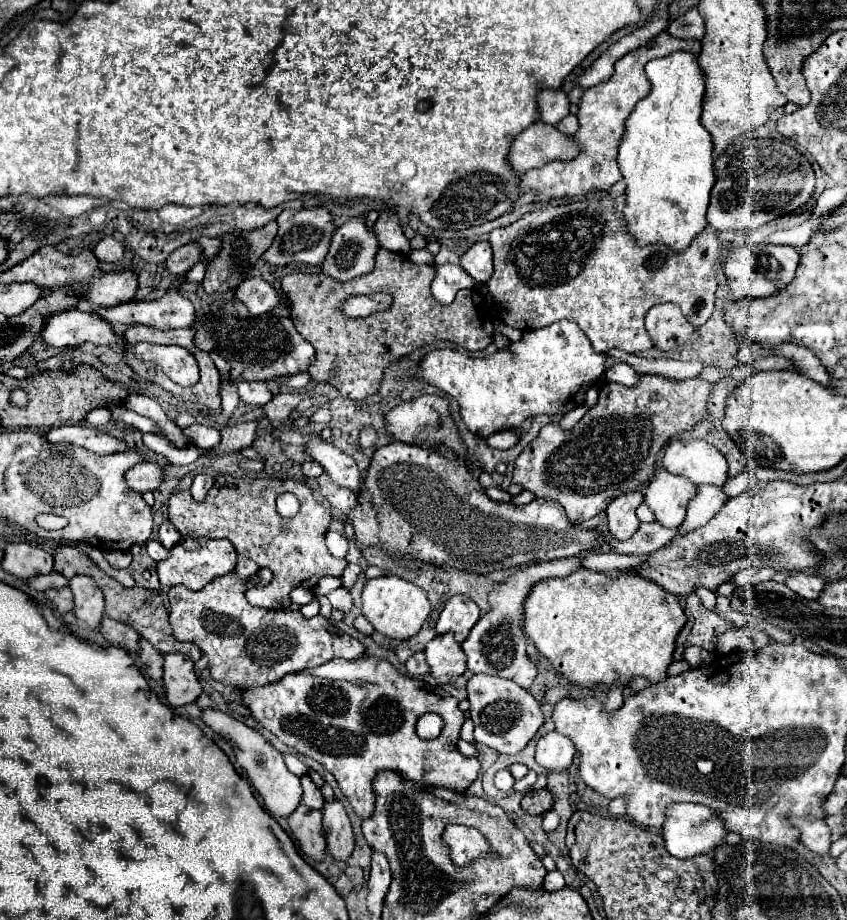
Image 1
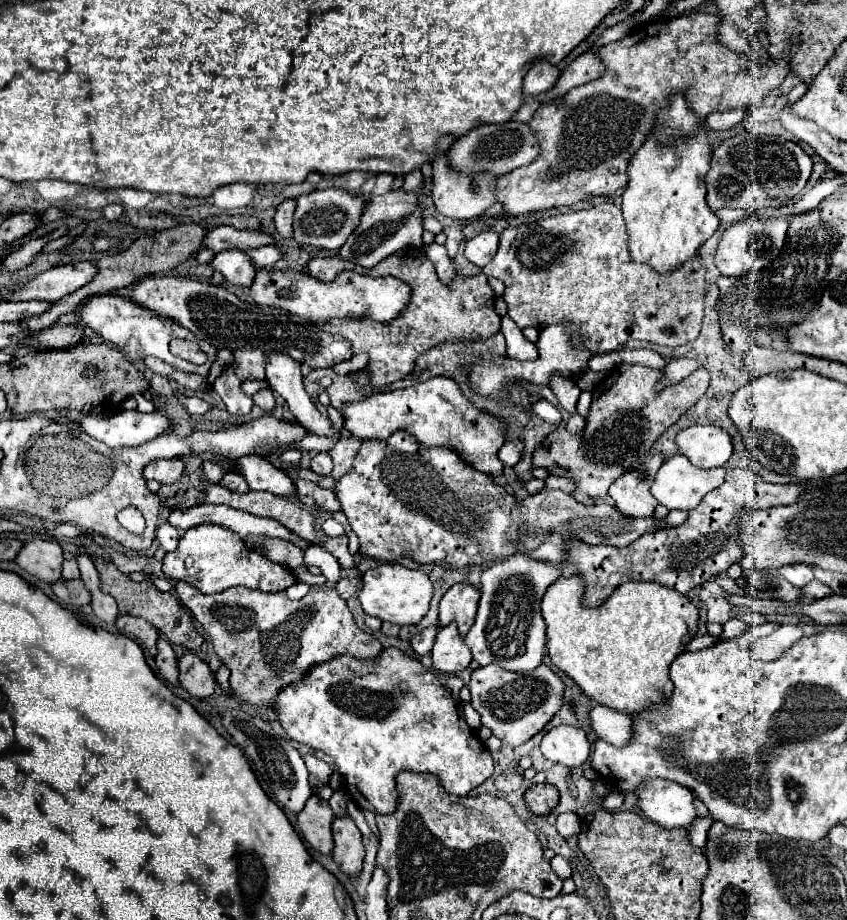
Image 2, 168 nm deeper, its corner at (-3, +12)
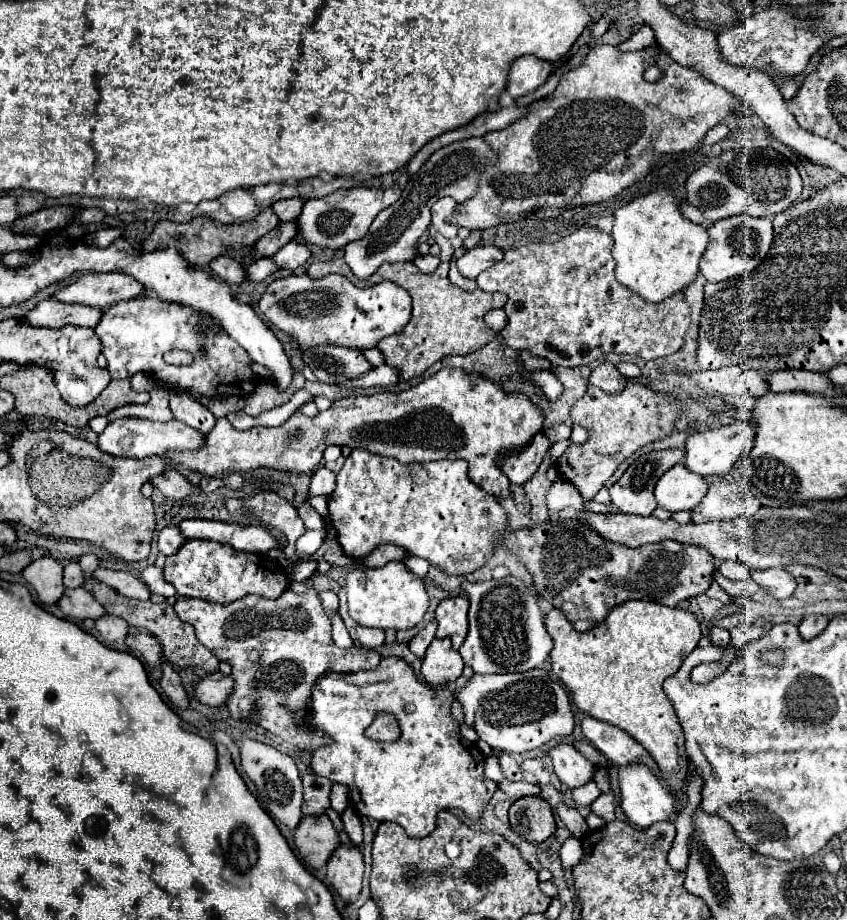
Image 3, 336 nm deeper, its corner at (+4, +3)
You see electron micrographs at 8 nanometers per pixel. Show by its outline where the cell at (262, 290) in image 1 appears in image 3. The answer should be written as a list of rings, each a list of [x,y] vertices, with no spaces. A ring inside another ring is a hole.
[[[292,275],[274,279],[258,301],[258,311],[264,321],[294,335],[302,347],[330,343],[350,349],[370,349],[388,335],[400,333],[412,313],[408,291],[384,281],[366,289],[354,287],[342,275],[328,275],[326,279],[310,279],[308,275]]]

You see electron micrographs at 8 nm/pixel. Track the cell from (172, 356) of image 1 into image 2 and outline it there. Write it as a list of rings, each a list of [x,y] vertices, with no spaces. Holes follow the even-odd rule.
[[[101,294],[101,296],[93,296],[89,298],[83,306],[81,306],[81,322],[79,326],[91,326],[97,334],[103,336],[105,342],[117,346],[121,352],[125,352],[131,360],[143,360],[145,356],[155,356],[165,360],[167,364],[183,370],[183,372],[195,372],[203,378],[207,378],[211,364],[217,358],[217,348],[215,346],[207,346],[203,348],[203,352],[209,356],[209,360],[203,366],[195,366],[187,360],[181,360],[177,356],[171,356],[169,352],[169,342],[173,338],[187,338],[187,340],[197,340],[193,338],[193,334],[189,334],[189,330],[185,330],[179,322],[171,322],[171,318],[165,318],[161,314],[153,314],[149,312],[149,308],[125,298],[125,296],[117,296],[117,294]]]

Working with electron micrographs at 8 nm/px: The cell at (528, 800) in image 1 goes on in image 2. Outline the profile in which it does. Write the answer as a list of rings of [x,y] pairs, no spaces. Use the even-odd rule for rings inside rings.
[[[533,784],[525,790],[525,806],[537,814],[547,816],[559,804],[559,790],[551,784]]]

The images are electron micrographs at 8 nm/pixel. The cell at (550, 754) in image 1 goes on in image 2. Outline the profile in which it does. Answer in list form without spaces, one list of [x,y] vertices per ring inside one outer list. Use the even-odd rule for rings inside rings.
[[[557,726],[543,736],[541,752],[551,762],[577,768],[589,758],[591,744],[587,742],[587,736],[581,728]]]

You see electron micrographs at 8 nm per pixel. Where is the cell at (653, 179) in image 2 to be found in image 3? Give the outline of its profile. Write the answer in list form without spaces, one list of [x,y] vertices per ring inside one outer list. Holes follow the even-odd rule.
[[[658,187],[642,199],[624,203],[614,213],[612,253],[616,259],[616,279],[650,303],[660,303],[694,281],[708,245],[706,229],[682,215],[682,201],[684,199],[676,197],[672,189]]]

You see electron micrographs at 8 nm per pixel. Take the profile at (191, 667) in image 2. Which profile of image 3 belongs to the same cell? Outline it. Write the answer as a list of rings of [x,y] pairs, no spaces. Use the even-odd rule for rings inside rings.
[[[220,671],[210,673],[198,683],[194,683],[194,699],[210,707],[222,705],[226,701],[226,695],[230,695],[232,685],[234,685],[232,677],[226,677]]]

